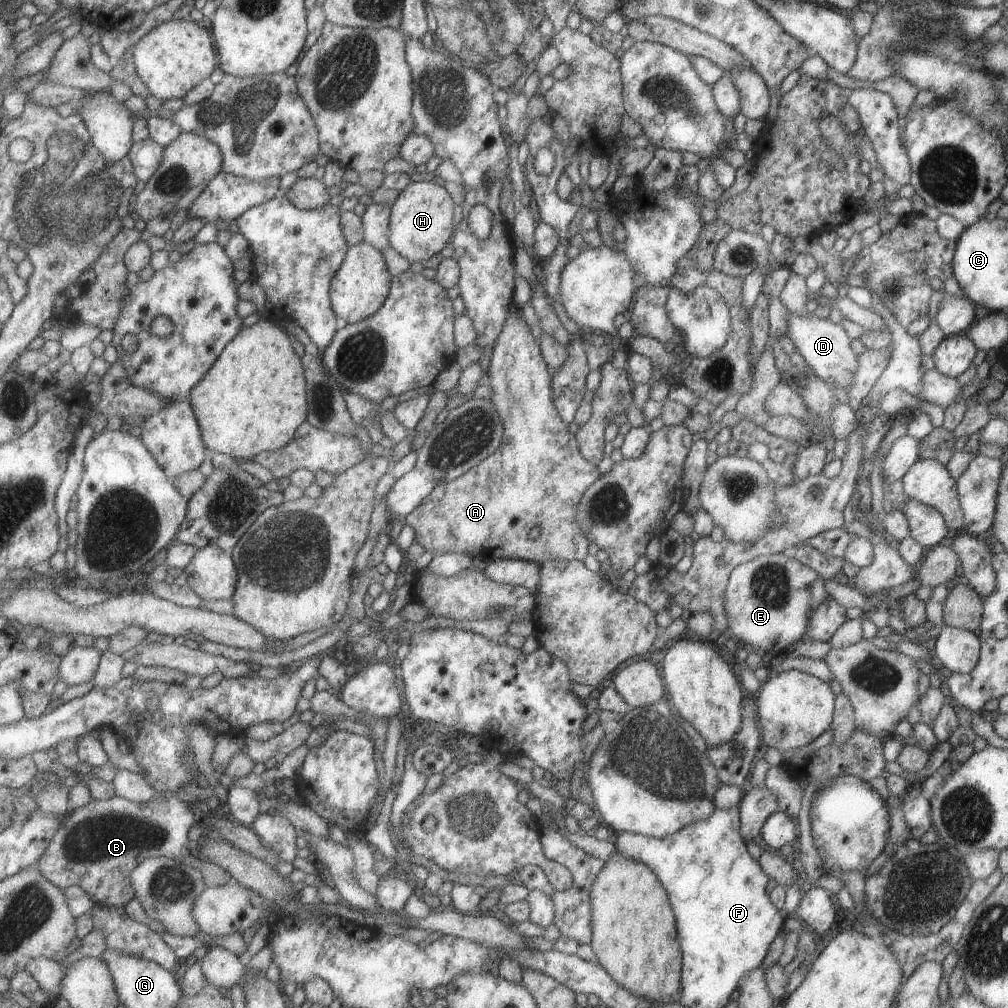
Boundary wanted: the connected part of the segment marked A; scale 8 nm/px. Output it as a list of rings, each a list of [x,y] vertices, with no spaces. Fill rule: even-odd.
[[[513,304],[512,311],[509,313],[507,323],[504,324],[504,330],[501,331],[500,338],[496,342],[494,353],[492,354],[490,371],[488,372],[488,380],[486,383],[491,387],[493,395],[491,400],[495,403],[497,410],[502,416],[505,423],[505,438],[504,443],[499,447],[499,450],[488,456],[483,462],[477,464],[468,473],[452,480],[438,484],[431,495],[416,508],[411,511],[404,519],[405,524],[411,525],[416,530],[416,540],[425,550],[433,555],[442,555],[445,553],[467,553],[473,555],[475,560],[483,560],[488,562],[493,559],[518,558],[537,561],[542,566],[542,579],[538,593],[536,594],[536,607],[534,608],[532,622],[534,625],[534,634],[540,642],[540,645],[545,647],[550,653],[564,660],[570,668],[571,678],[577,684],[585,684],[587,686],[599,686],[599,682],[623,660],[631,658],[631,656],[641,656],[644,652],[650,651],[652,642],[655,640],[657,626],[655,624],[654,612],[646,606],[646,604],[635,600],[631,595],[621,594],[613,589],[609,584],[609,580],[604,576],[600,576],[593,571],[589,571],[582,563],[587,555],[588,540],[584,537],[584,533],[580,530],[577,524],[577,511],[583,492],[599,478],[600,474],[597,471],[596,465],[585,460],[584,456],[578,450],[576,434],[571,434],[567,423],[561,418],[560,412],[557,410],[555,402],[555,392],[552,385],[552,371],[548,362],[542,353],[542,348],[538,338],[533,336],[533,332],[529,329],[529,324],[522,317],[521,308]],[[539,526],[541,535],[533,540],[531,538],[531,530]]]

